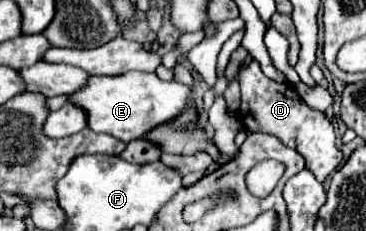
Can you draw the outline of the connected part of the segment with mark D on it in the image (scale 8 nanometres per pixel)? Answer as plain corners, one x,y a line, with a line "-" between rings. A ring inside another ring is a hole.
251,59
247,69
239,71
239,85
241,85
241,105
237,117
245,127
251,131
265,131
275,137
283,145
293,147
305,157
307,169
317,177
317,181
325,181
329,173
337,169
341,163
341,149
335,145
335,129
323,111
311,109
297,93
295,87
289,83
277,83
263,75
259,63

